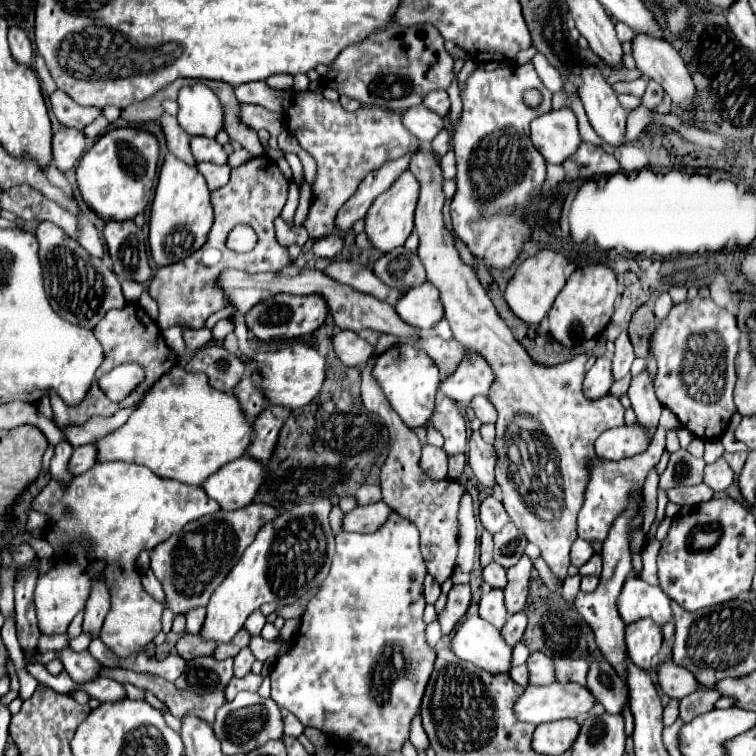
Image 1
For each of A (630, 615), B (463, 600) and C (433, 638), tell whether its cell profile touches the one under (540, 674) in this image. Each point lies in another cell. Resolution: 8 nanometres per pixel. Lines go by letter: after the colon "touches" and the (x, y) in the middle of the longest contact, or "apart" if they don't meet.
A: apart
B: apart
C: apart

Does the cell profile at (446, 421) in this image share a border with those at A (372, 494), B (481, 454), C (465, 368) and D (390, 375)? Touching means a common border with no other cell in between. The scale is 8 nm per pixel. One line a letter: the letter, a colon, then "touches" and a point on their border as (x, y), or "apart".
A: apart
B: touches (468, 442)
C: touches (452, 399)
D: touches (433, 410)

